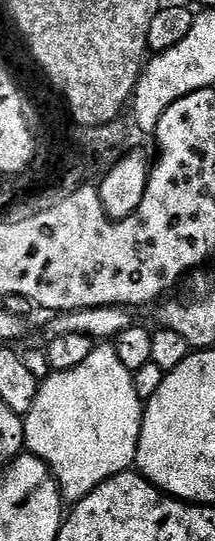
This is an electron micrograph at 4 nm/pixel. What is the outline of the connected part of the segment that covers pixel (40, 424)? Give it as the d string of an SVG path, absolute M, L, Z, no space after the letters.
M105 342L95 349L83 364L71 370L51 374L40 385L33 408L24 417L24 447L30 454L51 467L59 479L64 497L72 502L86 498L101 483L116 475L126 473L135 463L139 453L140 434L143 431L145 404L132 373L118 356L117 347Z

